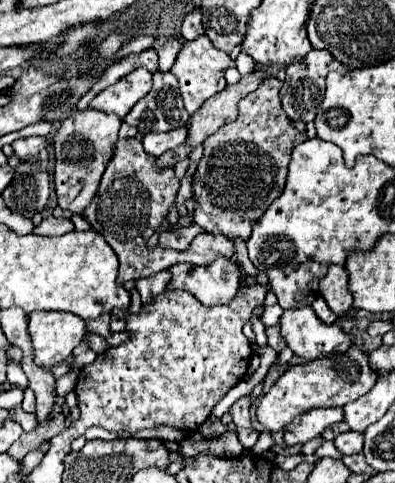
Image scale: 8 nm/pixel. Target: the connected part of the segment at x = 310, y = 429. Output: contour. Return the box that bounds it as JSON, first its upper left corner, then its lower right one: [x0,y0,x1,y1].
[285,408,343,446]

